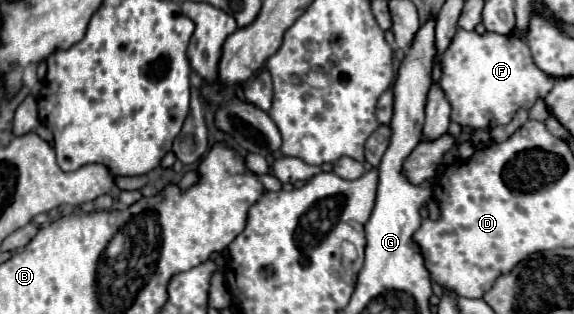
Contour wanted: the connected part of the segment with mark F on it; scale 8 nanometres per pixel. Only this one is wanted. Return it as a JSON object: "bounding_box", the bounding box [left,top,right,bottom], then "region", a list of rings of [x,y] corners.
{"bounding_box":[440,28,554,128],"region":[[[458,28],[440,64],[440,88],[452,106],[452,120],[470,128],[508,124],[518,108],[530,108],[538,98],[544,98],[554,84],[550,76],[534,66],[526,42],[516,36],[478,34]]]}

